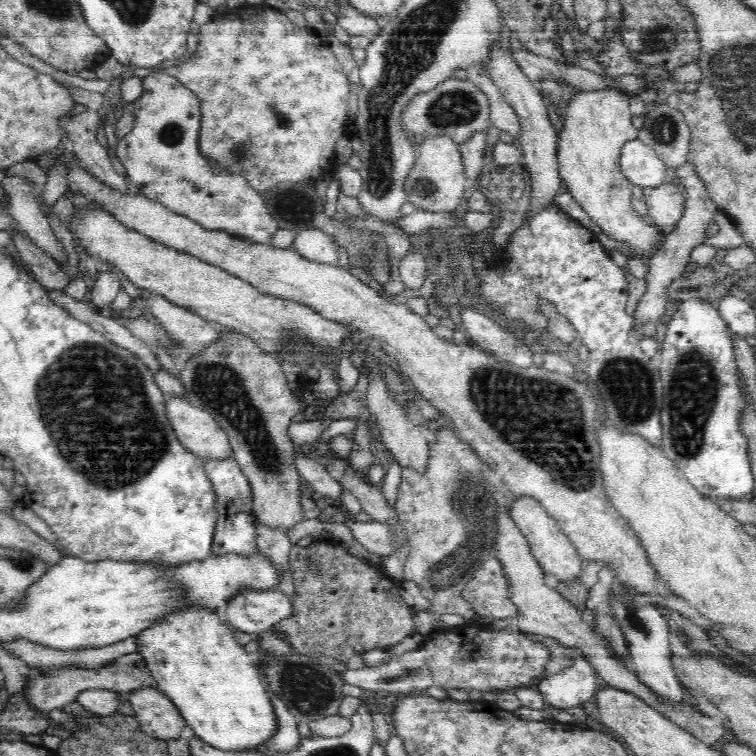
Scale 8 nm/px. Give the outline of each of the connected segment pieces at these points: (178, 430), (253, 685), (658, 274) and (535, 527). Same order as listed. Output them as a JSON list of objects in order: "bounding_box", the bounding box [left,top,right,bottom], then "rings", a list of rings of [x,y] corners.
[{"bounding_box":[166,397,234,461],"rings":[[[170,397],[166,401],[166,413],[171,427],[179,441],[188,450],[204,459],[216,461],[234,459],[234,450],[232,450],[230,439],[211,414],[192,406],[192,403],[184,397]]]},{"bounding_box":[136,605,278,753],"rings":[[[184,605],[166,613],[154,624],[137,634],[136,651],[143,655],[148,671],[156,680],[157,690],[176,706],[188,726],[187,733],[195,735],[216,749],[229,753],[250,753],[262,749],[278,730],[275,706],[256,669],[258,652],[248,656],[234,637],[234,630],[219,614],[204,606]]]},{"bounding_box":[633,160,720,335],"rings":[[[686,160],[675,171],[688,192],[687,209],[684,210],[684,215],[676,224],[676,229],[666,235],[666,240],[664,240],[661,249],[647,260],[649,270],[645,277],[646,292],[641,296],[633,315],[633,335],[640,333],[639,325],[646,324],[646,322],[658,323],[663,318],[664,312],[666,312],[666,300],[669,297],[667,292],[670,284],[685,272],[692,249],[704,242],[704,238],[707,237],[706,230],[708,226],[713,223],[720,212],[719,206],[716,205],[715,200],[712,200],[711,194],[708,192],[706,183],[703,182],[702,177],[696,171],[694,163]]]},{"bounding_box":[510,495,583,584],"rings":[[[530,495],[530,498],[520,498],[518,502],[512,504],[510,515],[518,530],[528,539],[531,553],[543,567],[544,574],[554,576],[556,580],[564,582],[564,584],[570,584],[581,576],[583,559],[567,535],[560,530],[557,520],[547,513],[546,507],[539,502],[539,499],[536,499],[534,495]]]}]

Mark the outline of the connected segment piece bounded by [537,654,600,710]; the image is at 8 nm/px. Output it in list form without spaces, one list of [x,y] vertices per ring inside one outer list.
[[[582,656],[574,658],[571,665],[565,667],[564,671],[552,672],[546,677],[544,682],[537,684],[537,690],[546,697],[546,702],[557,709],[571,709],[576,706],[581,706],[588,702],[597,691],[597,684],[599,678],[596,675],[592,665],[589,664],[588,659]]]

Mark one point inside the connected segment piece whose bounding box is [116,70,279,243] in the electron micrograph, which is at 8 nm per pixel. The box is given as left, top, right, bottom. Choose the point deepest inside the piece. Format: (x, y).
(161, 155)

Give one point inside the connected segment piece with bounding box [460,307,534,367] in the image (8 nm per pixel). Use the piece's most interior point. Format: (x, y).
(485, 333)

